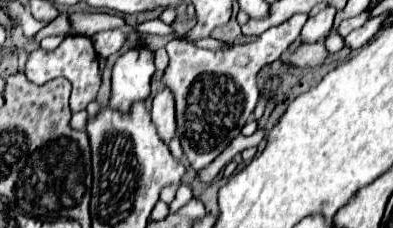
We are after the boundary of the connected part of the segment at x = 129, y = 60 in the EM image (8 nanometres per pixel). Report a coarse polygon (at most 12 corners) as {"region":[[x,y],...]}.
{"region":[[152,49],[122,53],[112,69],[110,107],[128,111],[150,95]]}

